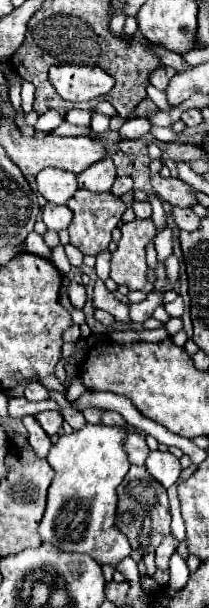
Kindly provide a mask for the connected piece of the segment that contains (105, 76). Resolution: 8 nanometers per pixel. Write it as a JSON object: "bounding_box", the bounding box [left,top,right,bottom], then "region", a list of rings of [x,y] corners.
{"bounding_box":[49,65,115,103],"region":[[[57,65],[49,69],[49,79],[57,93],[73,103],[97,99],[113,87],[115,79],[101,67]]]}

